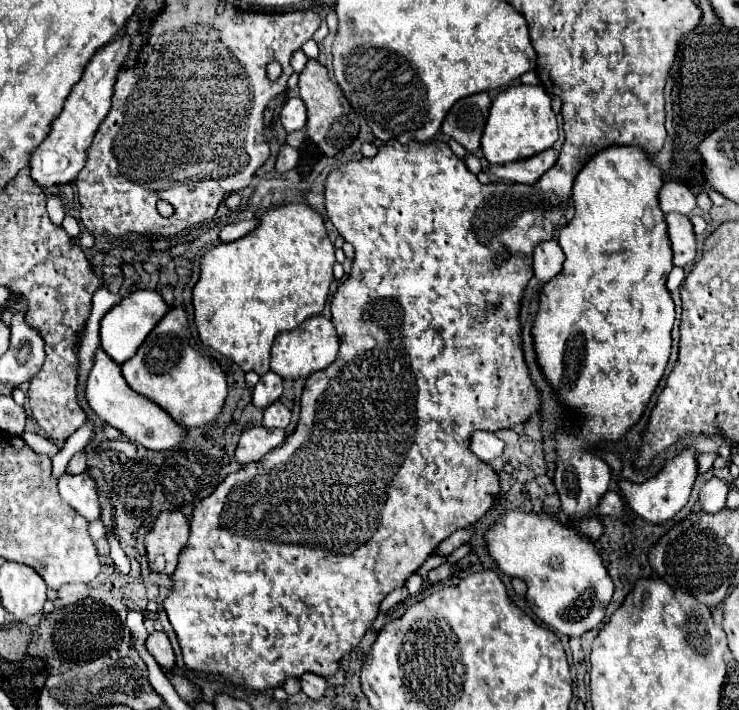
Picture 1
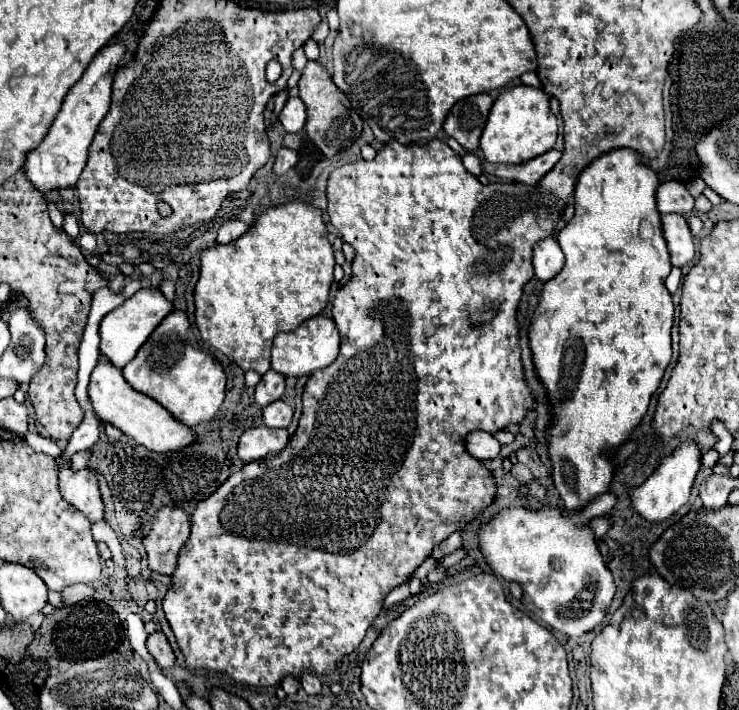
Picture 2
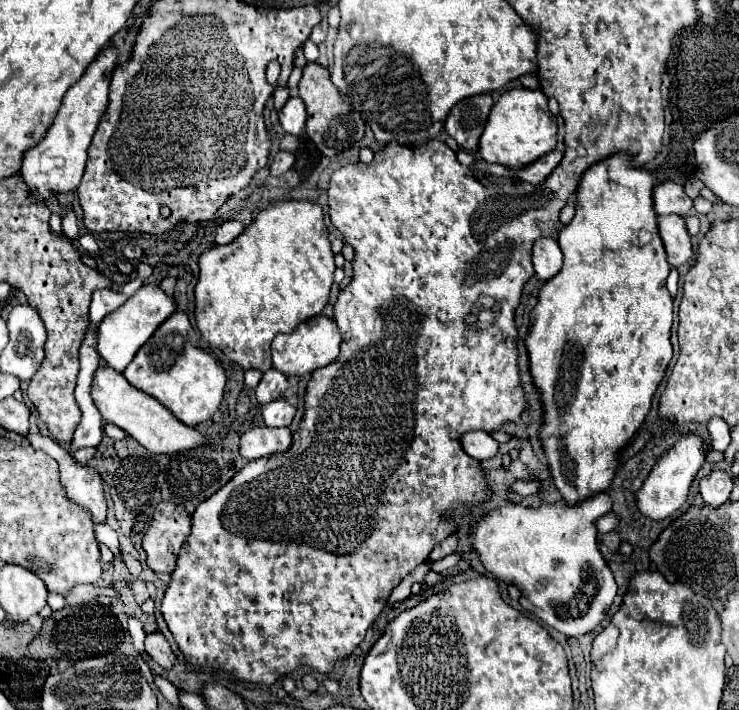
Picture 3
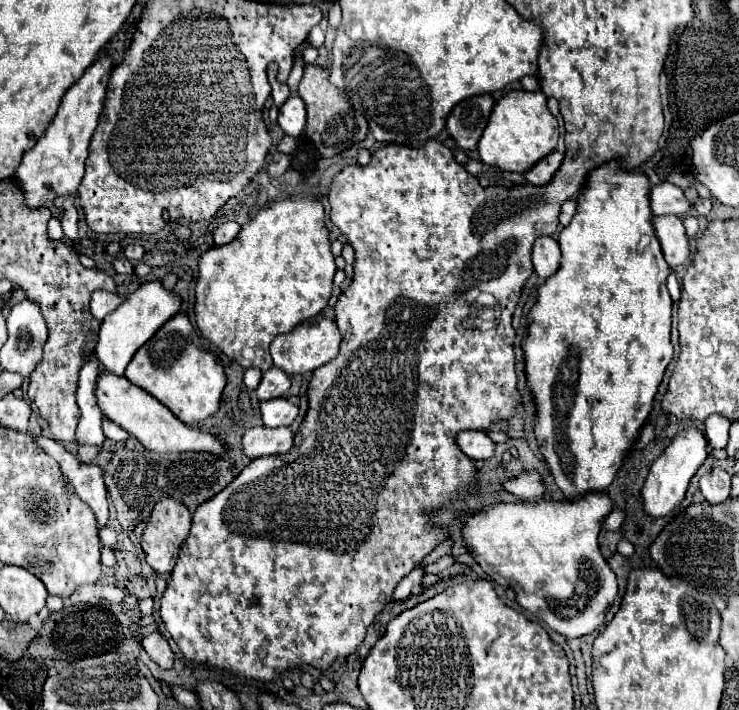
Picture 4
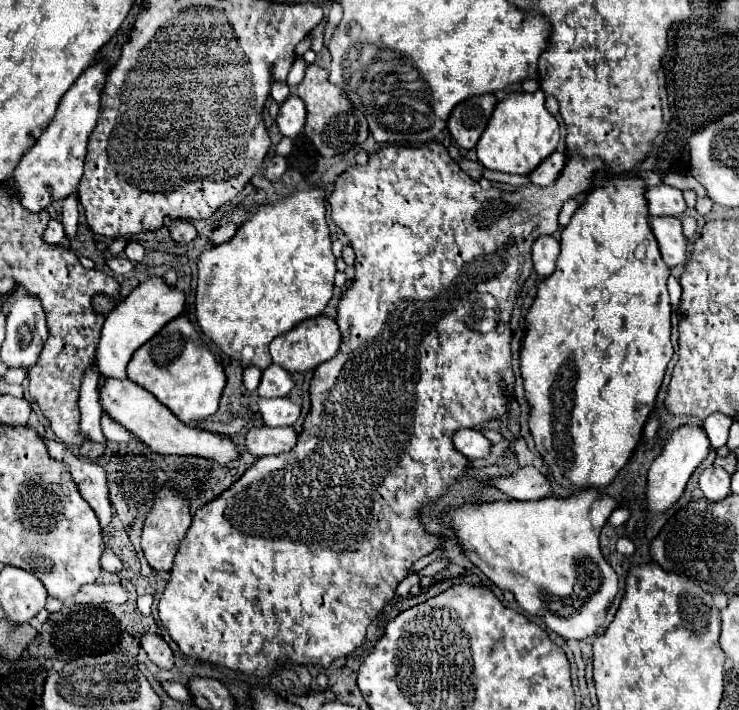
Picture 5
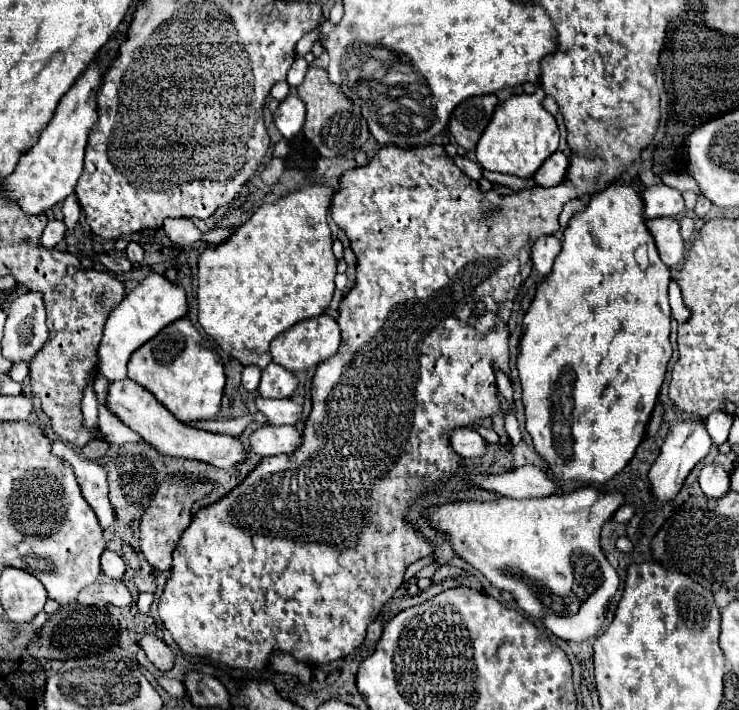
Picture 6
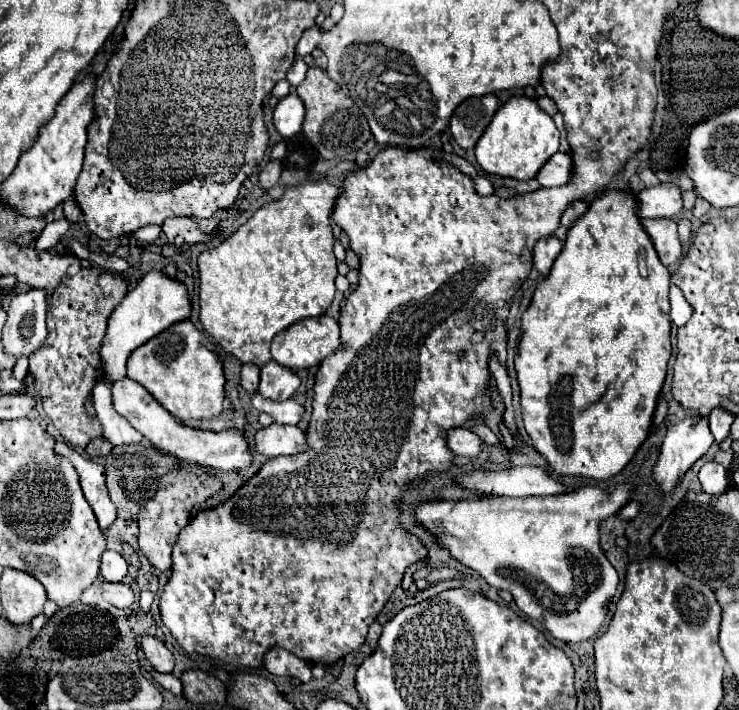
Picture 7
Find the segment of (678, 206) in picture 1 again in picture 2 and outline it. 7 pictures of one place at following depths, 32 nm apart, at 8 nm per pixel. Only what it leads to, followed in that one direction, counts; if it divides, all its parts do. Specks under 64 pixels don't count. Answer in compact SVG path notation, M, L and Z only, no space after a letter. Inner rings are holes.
M676 180L660 184L656 192L656 200L658 200L658 208L662 214L676 212L676 214L688 216L694 210L694 198L688 194L686 186Z

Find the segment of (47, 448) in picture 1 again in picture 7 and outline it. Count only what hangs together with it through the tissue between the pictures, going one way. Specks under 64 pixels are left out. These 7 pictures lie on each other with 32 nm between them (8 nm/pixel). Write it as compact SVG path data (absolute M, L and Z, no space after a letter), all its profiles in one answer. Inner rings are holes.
M56 442L54 446L54 452L58 456L64 456L68 458L76 472L78 472L78 478L80 478L80 486L84 490L84 496L88 500L88 504L92 506L96 518L98 518L98 524L102 530L110 528L112 522L116 520L116 506L110 502L108 498L108 488L106 488L106 470L102 464L82 456L80 452L76 452L70 444L66 442Z

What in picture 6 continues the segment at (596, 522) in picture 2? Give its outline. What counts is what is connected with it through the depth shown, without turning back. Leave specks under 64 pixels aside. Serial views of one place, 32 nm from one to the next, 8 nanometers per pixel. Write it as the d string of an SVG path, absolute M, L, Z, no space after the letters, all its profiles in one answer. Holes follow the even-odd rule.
M624 504L624 506L620 506L620 508L614 512L612 520L614 520L616 524L626 524L626 522L632 518L632 514L634 514L634 508L628 506L628 504Z

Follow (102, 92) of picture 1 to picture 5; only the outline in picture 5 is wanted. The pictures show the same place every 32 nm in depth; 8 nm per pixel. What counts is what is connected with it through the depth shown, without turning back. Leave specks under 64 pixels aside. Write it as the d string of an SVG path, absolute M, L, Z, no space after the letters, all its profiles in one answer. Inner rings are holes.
M96 62L94 66L84 70L84 74L62 96L54 120L42 132L40 140L22 156L20 164L16 166L16 172L8 180L8 186L14 188L24 208L28 208L30 212L44 210L50 202L58 198L66 198L76 192L76 186L80 184L80 178L84 172L88 138L96 128L100 98L106 84L108 68L110 66L106 62Z

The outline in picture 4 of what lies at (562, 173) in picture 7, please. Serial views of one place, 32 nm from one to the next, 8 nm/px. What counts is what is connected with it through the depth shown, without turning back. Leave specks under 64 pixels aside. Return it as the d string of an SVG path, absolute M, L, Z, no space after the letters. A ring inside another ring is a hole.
M554 150L554 152L550 152L548 156L544 156L542 160L538 160L538 162L536 162L530 170L526 170L522 176L524 176L530 184L534 184L534 186L542 186L542 184L546 184L546 182L554 176L554 172L560 168L562 158L564 158L564 154L558 152L558 150Z

